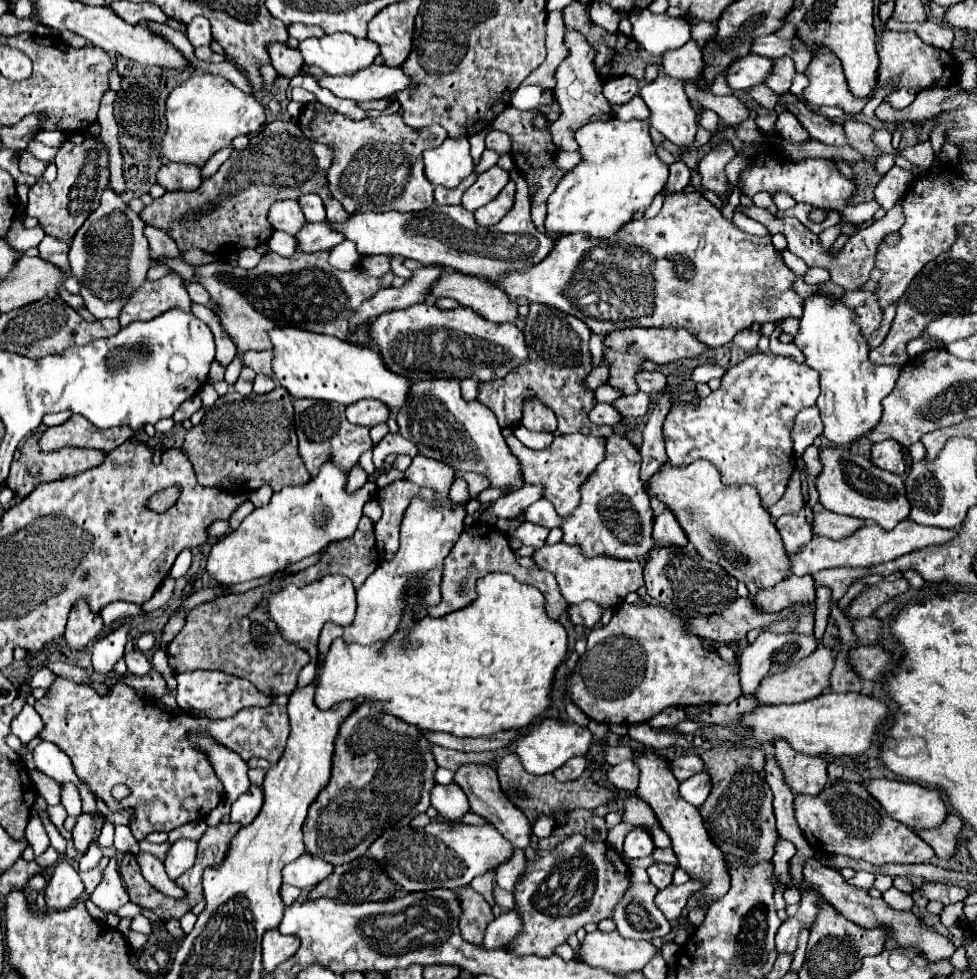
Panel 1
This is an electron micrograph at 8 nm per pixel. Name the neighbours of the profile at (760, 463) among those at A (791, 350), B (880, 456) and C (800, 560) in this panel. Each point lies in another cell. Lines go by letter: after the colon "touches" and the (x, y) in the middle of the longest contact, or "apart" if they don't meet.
A: touches (786, 355)
B: apart
C: apart

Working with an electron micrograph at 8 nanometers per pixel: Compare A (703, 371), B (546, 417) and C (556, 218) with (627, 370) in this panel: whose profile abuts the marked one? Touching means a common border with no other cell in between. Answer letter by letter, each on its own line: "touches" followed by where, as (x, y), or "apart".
A: apart
B: apart
C: apart

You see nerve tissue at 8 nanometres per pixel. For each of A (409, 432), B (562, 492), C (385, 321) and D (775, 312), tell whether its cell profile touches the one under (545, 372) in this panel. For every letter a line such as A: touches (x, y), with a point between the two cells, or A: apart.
A: touches (491, 411)
B: touches (584, 434)
C: touches (517, 366)
D: touches (560, 310)

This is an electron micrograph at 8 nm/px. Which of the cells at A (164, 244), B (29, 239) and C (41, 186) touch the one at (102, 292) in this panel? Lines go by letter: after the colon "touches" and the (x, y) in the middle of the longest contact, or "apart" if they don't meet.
A: touches (147, 244)
B: apart
C: touches (96, 207)

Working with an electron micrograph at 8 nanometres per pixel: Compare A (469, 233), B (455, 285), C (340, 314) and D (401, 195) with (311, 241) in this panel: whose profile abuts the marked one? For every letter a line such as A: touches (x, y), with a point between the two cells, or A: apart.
A: touches (332, 230)
B: apart
C: touches (313, 252)
D: apart

